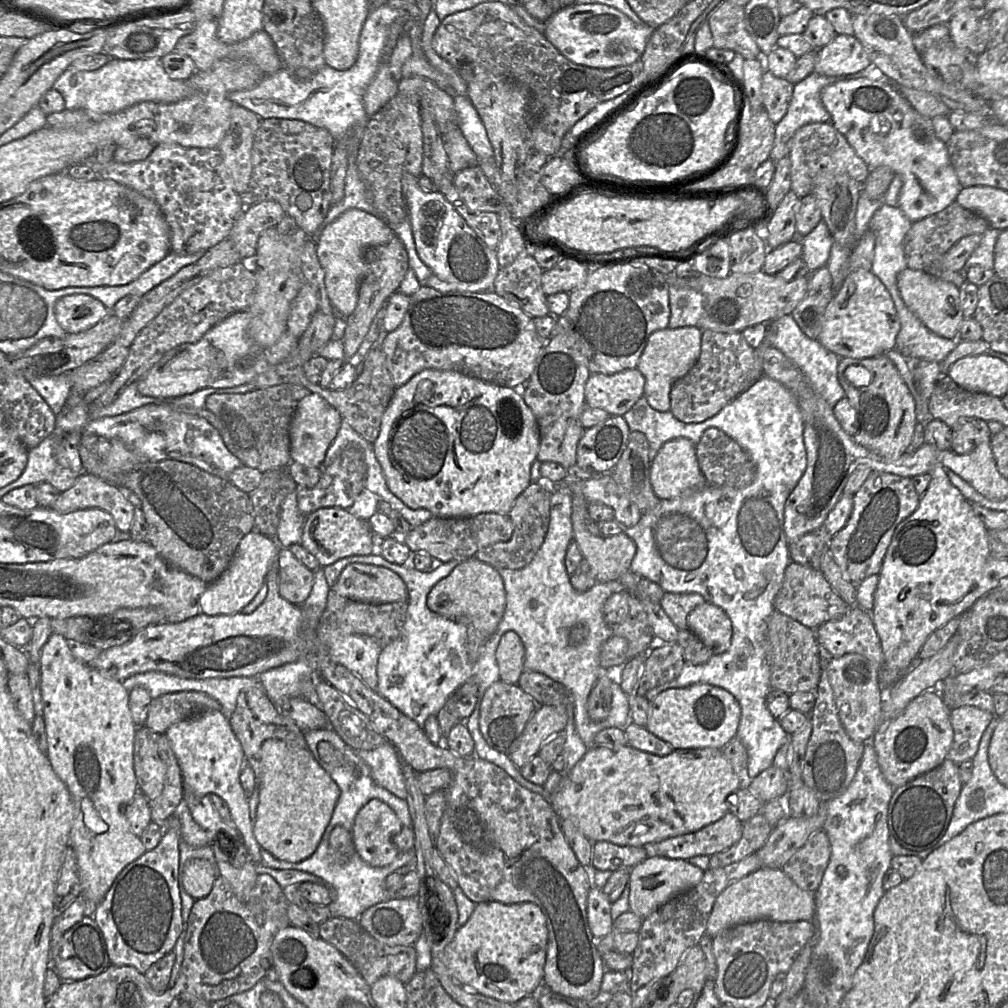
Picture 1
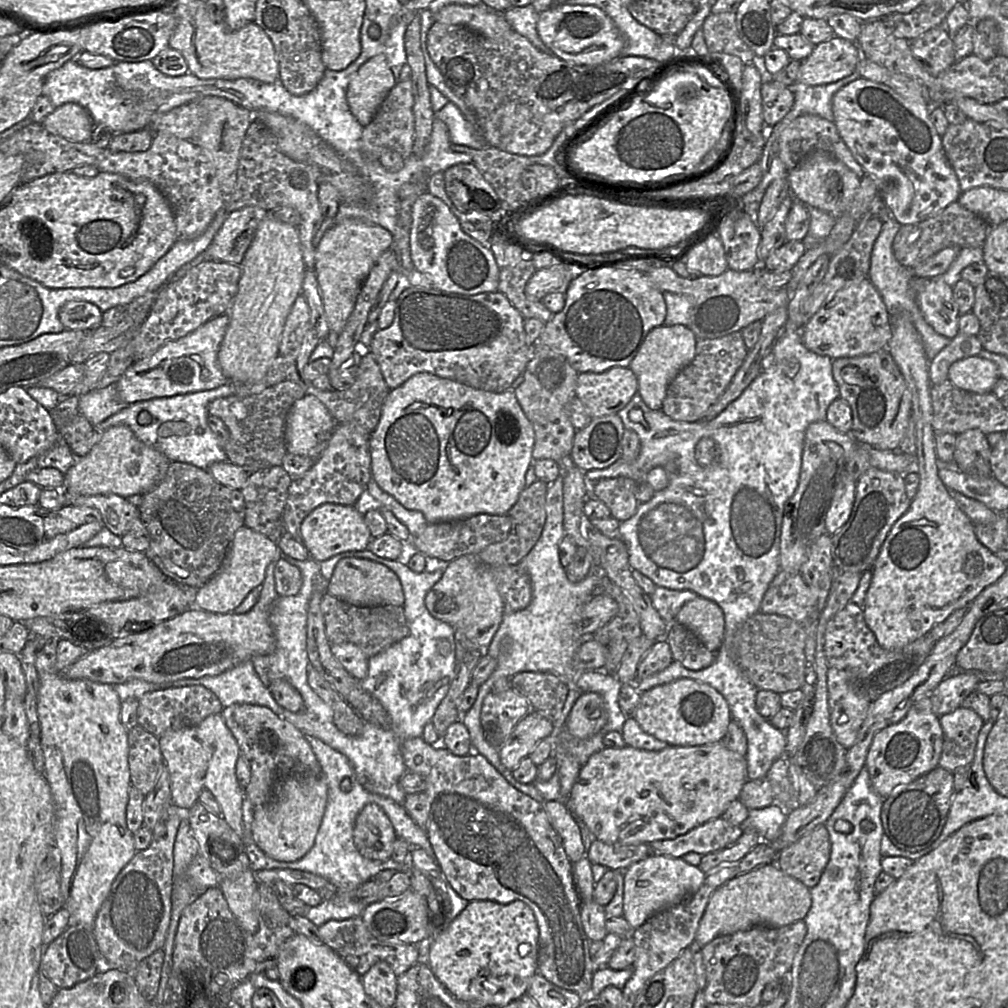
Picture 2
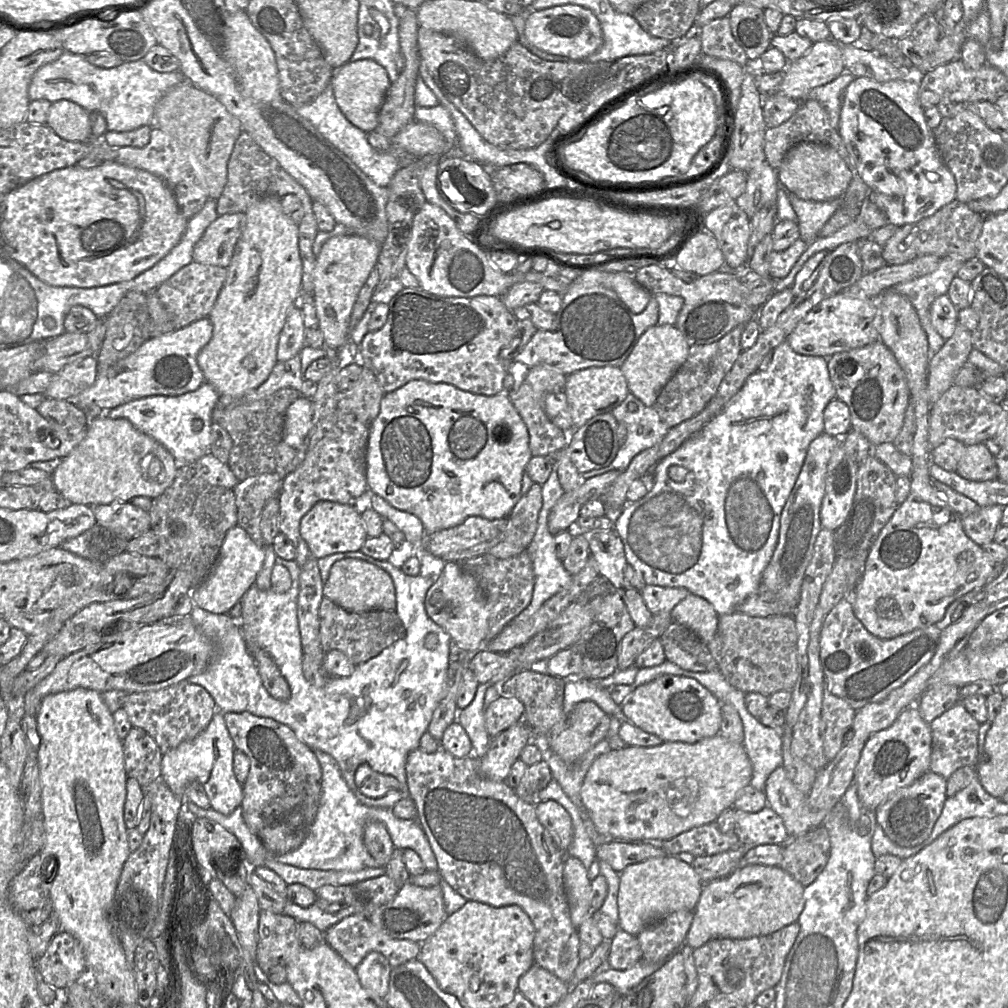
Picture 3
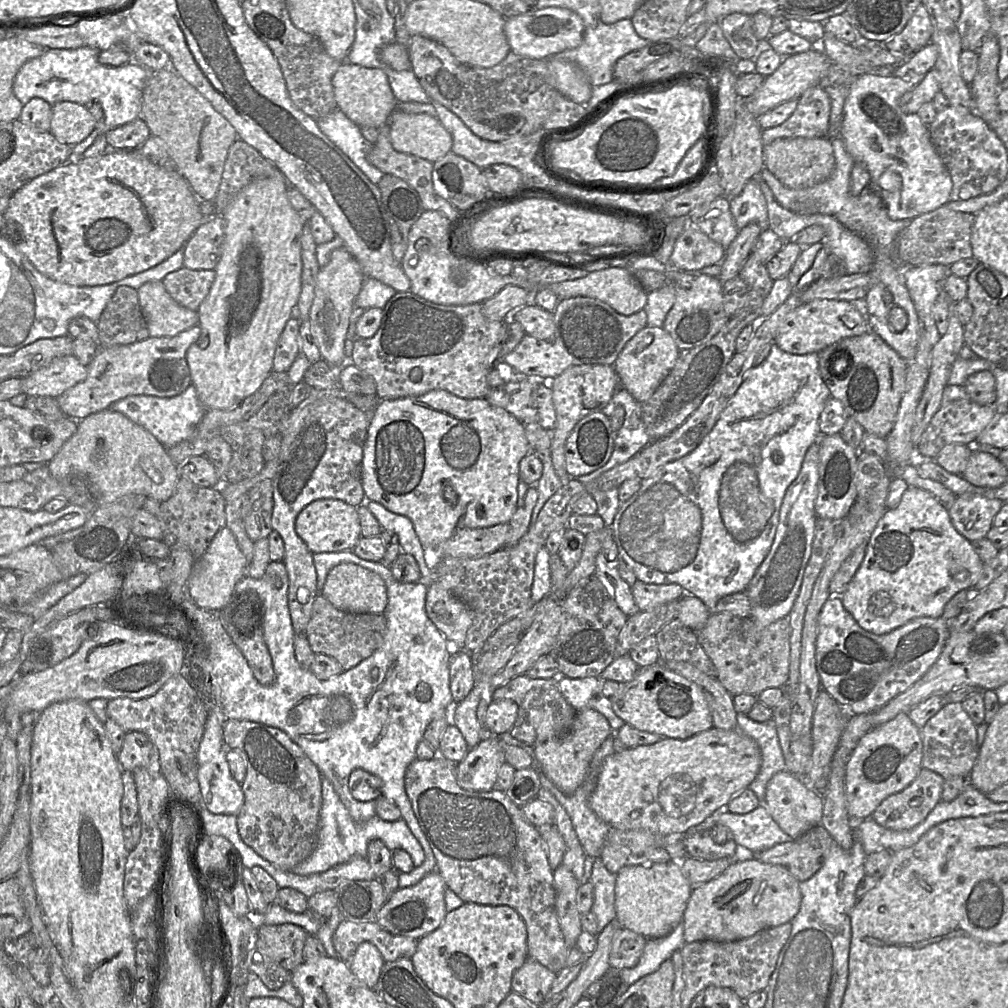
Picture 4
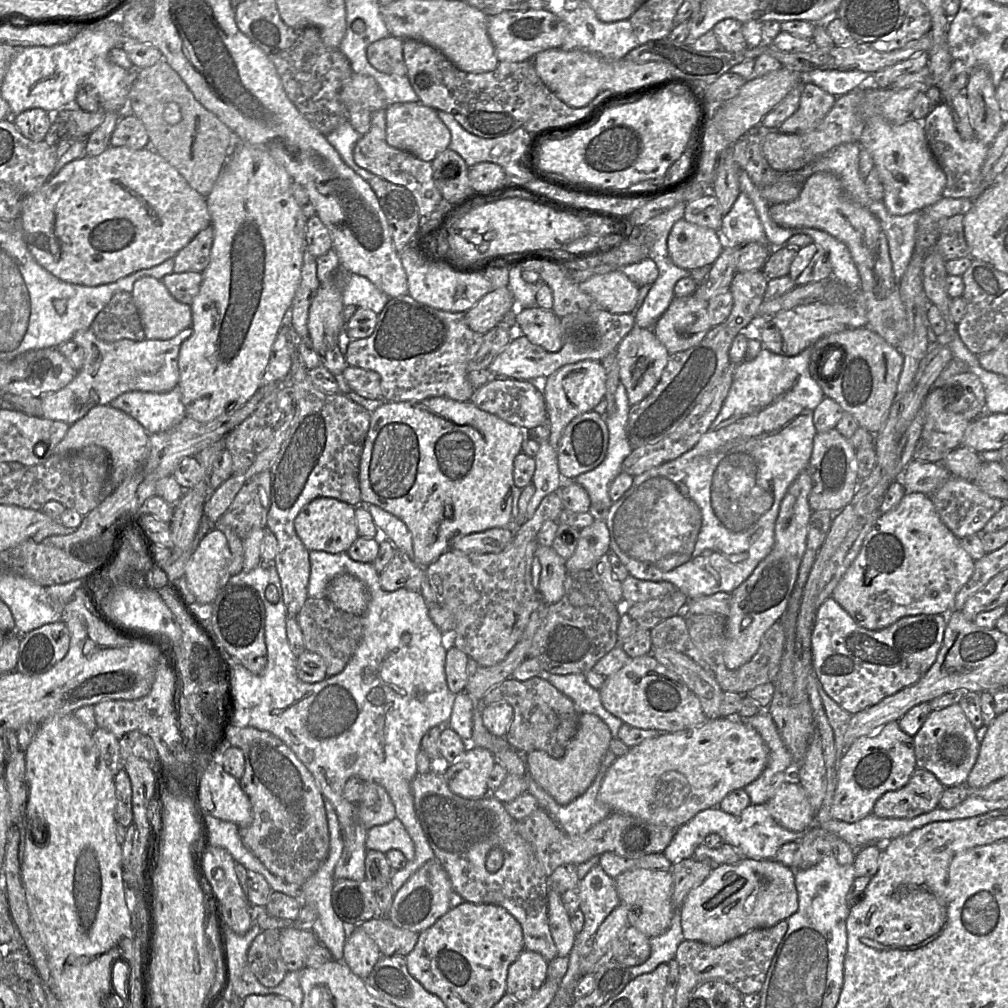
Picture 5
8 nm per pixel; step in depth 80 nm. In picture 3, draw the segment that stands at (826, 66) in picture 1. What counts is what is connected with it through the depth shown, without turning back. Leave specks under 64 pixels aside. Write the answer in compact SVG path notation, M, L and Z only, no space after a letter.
M831 38L816 42L802 57L789 62L778 92L802 101L810 90L833 81L845 71L841 45Z

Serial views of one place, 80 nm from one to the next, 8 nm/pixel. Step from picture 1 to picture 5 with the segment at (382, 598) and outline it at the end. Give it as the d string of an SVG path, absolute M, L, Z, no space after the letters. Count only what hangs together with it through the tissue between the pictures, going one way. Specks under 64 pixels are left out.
M341 574L329 583L326 598L339 610L363 615L368 607L369 592L355 576Z

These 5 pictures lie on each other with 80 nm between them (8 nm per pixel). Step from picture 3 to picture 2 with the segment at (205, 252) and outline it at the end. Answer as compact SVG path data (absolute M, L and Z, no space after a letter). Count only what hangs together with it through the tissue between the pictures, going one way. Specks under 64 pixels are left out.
M253 206L230 212L205 250L207 260L241 264L258 225L270 213Z

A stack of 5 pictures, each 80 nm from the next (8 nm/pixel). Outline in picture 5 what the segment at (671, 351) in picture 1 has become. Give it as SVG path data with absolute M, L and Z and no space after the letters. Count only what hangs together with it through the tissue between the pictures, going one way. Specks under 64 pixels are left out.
M635 326L616 349L620 381L624 385L631 406L640 403L658 384L670 354L656 338L652 328Z

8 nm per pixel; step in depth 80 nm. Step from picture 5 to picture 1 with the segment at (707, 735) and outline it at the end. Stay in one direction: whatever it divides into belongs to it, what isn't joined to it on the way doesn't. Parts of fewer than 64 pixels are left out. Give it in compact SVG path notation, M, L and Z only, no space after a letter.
M625 745L592 746L581 760L567 773L561 776L559 785L550 795L550 804L560 819L570 819L580 831L591 841L607 841L620 846L643 847L647 843L657 843L661 840L672 838L687 833L695 832L720 818L729 811L729 796L732 796L741 786L746 784L746 778L736 773L728 760L717 748L691 748L674 749L664 756L650 754Z

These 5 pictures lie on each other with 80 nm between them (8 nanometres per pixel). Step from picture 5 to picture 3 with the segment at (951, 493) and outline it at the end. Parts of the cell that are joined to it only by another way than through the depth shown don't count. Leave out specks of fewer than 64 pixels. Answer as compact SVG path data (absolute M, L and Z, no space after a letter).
M994 505L981 507L977 512L962 515L961 521L966 535L977 545L994 542L996 530L1001 525L1003 507Z

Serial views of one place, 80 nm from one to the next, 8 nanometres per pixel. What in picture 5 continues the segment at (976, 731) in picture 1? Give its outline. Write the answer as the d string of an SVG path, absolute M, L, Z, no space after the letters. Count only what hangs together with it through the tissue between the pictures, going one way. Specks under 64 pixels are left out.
M958 703L932 711L913 736L917 767L932 772L945 788L967 783L980 750L976 730Z

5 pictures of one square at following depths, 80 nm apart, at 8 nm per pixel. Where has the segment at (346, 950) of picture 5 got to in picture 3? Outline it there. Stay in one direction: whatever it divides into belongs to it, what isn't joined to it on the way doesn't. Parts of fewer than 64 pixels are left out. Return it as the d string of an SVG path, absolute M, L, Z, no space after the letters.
M372 951L355 968L355 972L362 987L383 999L388 993L391 968L381 953Z

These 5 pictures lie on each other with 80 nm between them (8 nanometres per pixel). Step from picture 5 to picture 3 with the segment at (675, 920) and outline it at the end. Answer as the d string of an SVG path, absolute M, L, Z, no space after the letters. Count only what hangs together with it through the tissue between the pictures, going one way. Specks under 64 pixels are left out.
M641 958L632 967L625 970L615 970L609 966L595 972L591 976L593 986L597 983L610 983L621 995L626 995L643 979L655 973L664 963L651 963Z

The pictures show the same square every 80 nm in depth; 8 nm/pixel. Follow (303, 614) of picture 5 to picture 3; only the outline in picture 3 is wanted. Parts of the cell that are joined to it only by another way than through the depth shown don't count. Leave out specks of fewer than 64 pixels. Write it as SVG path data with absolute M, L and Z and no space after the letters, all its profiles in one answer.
M326 597L320 603L319 619L322 649L342 651L356 666L379 655L405 635L404 625L395 610L350 612Z

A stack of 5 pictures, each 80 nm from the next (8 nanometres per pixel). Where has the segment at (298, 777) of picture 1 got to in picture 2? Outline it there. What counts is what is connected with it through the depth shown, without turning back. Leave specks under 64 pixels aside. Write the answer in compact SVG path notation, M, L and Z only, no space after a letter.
M323 774L290 775L278 782L271 799L255 808L251 834L268 856L281 862L294 862L312 848L327 805L328 785Z

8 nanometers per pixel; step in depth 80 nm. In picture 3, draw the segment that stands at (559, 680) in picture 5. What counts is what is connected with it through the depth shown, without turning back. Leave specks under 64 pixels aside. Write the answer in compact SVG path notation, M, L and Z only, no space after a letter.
M576 678L565 681L564 685L564 706L563 710L568 715L573 707L581 702L590 700L595 702L609 717L614 716L619 719L622 723L626 721L620 705L616 704L608 692L604 689L604 685L600 684L601 679L587 679L587 678Z

